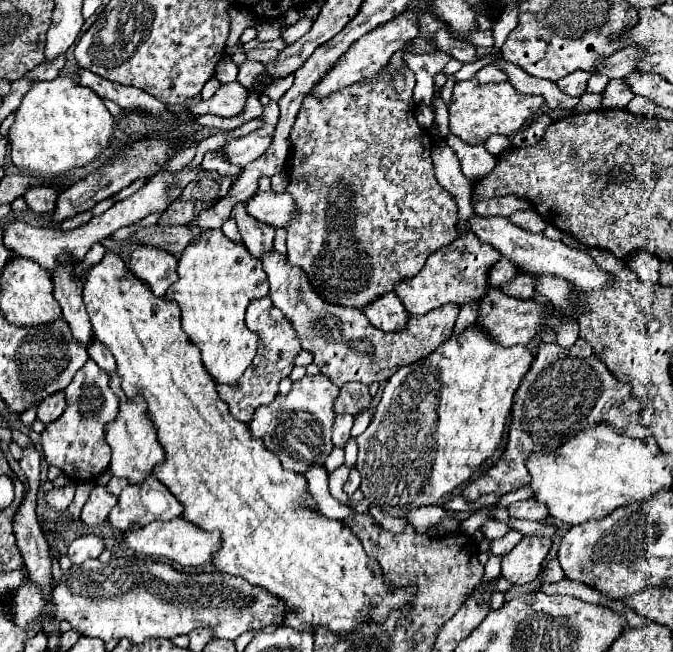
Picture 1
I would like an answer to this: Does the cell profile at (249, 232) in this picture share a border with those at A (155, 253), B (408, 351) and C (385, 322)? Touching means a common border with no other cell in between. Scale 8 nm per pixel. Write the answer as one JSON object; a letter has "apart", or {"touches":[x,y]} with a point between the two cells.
{"A":"apart","B":{"touches":[264,251]},"C":"apart"}

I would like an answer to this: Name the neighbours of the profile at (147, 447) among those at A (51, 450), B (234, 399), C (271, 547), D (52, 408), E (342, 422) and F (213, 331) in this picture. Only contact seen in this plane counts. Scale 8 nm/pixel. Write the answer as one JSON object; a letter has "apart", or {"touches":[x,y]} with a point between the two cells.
{"A":{"touches":[105,435]},"B":"apart","C":{"touches":[155,431]},"D":"apart","E":"apart","F":"apart"}

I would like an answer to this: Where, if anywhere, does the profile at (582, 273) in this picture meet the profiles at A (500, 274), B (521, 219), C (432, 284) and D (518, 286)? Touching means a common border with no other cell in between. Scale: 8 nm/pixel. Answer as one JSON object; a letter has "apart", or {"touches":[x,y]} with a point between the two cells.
{"A":{"touches":[512,262]},"B":{"touches":[523,226]},"C":{"touches":[486,242]},"D":{"touches":[527,273]}}

